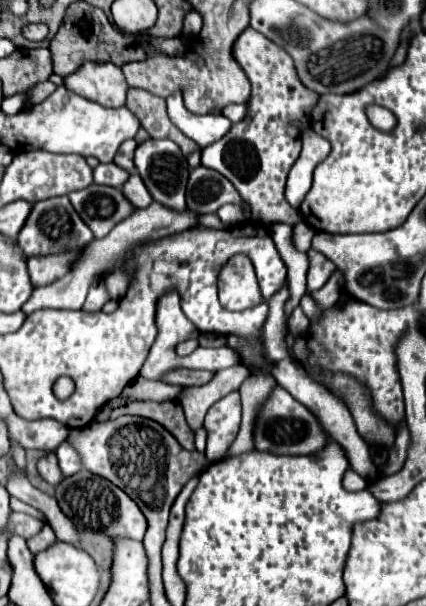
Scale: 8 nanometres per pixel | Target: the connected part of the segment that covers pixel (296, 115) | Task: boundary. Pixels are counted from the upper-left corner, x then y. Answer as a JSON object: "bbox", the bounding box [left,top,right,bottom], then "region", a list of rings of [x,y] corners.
{"bbox":[202,27,318,227],"region":[[[252,27],[236,39],[234,57],[252,83],[252,95],[246,105],[248,115],[244,121],[234,123],[228,135],[224,135],[218,143],[204,147],[202,165],[216,169],[232,181],[240,197],[250,203],[252,221],[262,225],[286,223],[294,227],[302,221],[302,217],[298,209],[290,207],[284,199],[284,187],[288,171],[300,155],[300,133],[290,123],[308,121],[310,109],[318,101],[318,95],[300,83],[292,57]]]}

